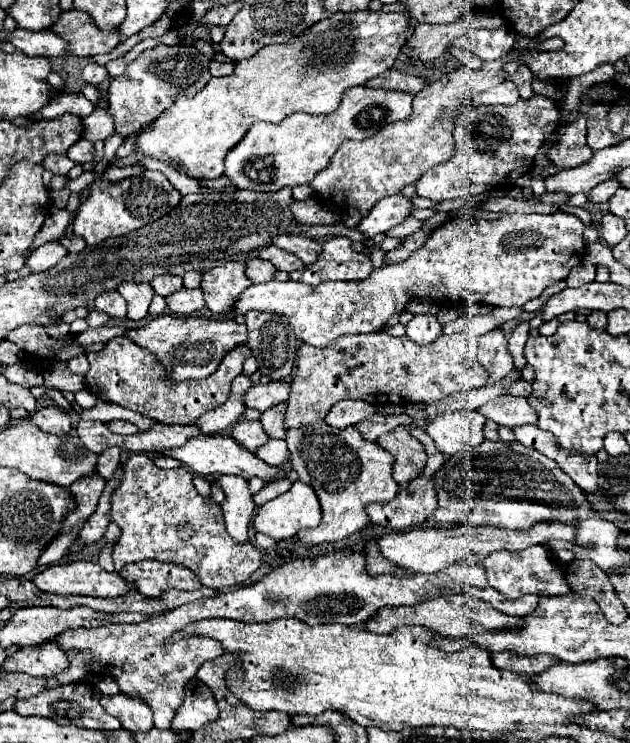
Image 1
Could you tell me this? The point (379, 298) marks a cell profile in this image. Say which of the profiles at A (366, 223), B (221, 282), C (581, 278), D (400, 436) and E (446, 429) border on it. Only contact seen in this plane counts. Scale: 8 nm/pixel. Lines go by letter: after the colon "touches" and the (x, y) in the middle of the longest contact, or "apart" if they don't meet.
A: apart
B: touches (239, 298)
C: touches (571, 270)
D: apart
E: apart

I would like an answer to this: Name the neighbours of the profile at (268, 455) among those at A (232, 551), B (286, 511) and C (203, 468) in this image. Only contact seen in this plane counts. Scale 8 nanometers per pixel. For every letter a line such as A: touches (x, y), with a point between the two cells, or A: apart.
A: apart
B: apart
C: touches (264, 461)

